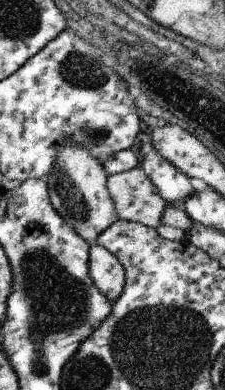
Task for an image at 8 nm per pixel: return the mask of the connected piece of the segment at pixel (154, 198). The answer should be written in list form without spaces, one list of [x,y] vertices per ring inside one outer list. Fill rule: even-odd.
[[[140,165],[108,176],[107,189],[119,219],[143,223],[153,229],[161,225],[166,201]]]

